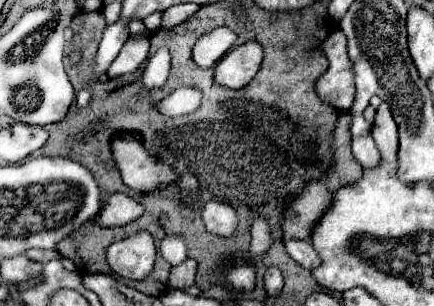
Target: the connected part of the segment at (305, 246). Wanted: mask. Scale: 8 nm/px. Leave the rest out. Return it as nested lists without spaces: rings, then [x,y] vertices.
[[[284,240],[284,248],[304,268],[314,268],[318,264],[318,256],[306,240]]]

